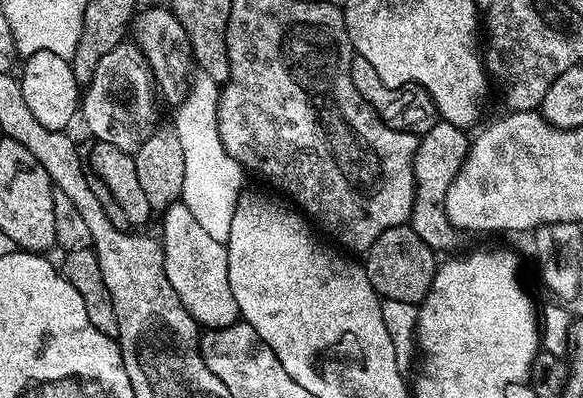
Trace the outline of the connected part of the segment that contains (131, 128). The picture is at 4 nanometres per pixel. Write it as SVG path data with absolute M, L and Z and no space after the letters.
M123 42L100 59L80 101L80 118L105 145L134 154L158 122L158 92L152 69L138 46Z

